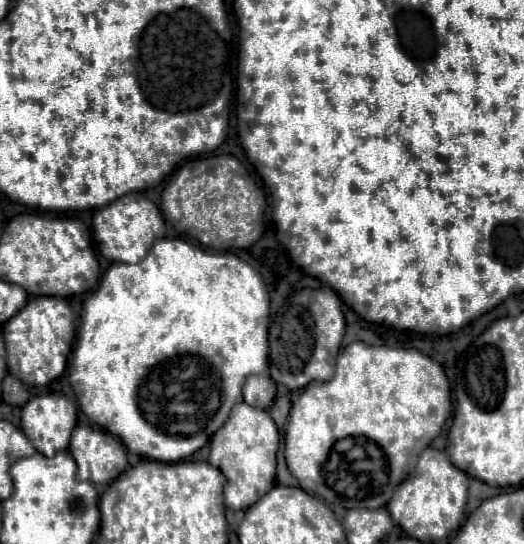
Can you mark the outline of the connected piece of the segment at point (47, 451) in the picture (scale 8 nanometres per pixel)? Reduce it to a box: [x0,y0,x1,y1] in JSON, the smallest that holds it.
[21,394,77,456]

